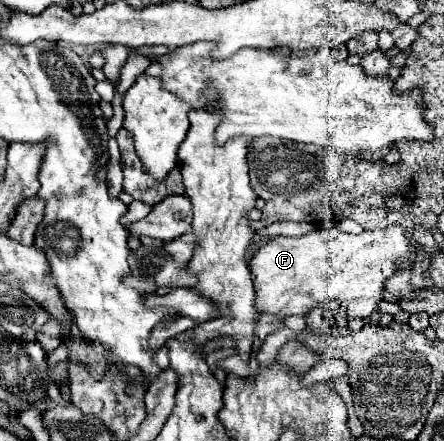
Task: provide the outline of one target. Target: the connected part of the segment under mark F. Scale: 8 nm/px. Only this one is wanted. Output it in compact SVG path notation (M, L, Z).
M388 226L386 230L370 230L358 236L344 234L338 228L330 230L314 230L310 234L288 238L276 236L270 238L250 260L250 276L256 290L256 304L260 314L274 314L278 320L288 316L308 316L312 308L326 306L328 302L338 302L346 308L346 318L368 318L378 310L378 302L382 300L384 282L394 274L398 258L410 258L414 248L410 240L404 236L402 226Z

